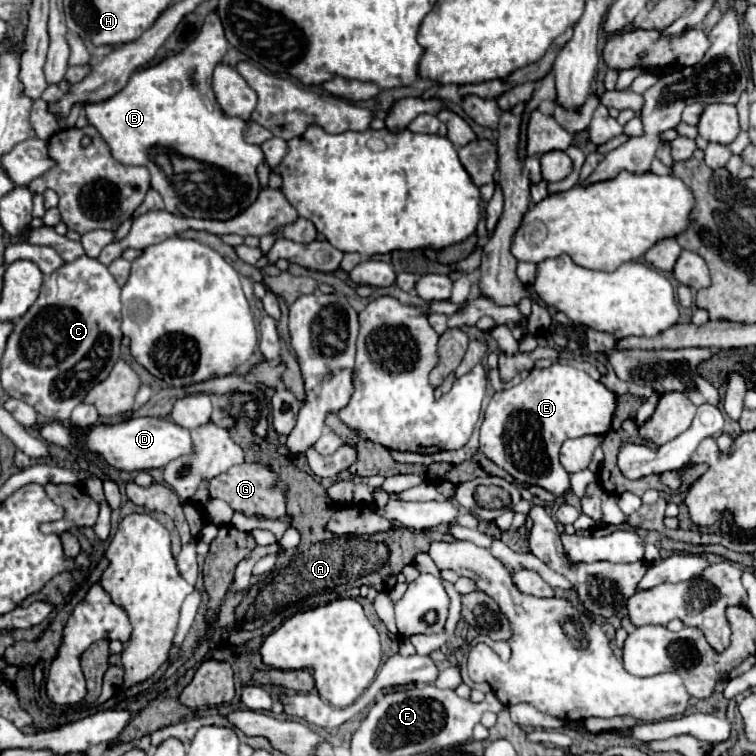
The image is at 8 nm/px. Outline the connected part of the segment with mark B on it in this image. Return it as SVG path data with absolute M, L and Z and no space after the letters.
M212 11L200 35L180 53L162 59L156 65L136 69L122 91L104 101L84 103L84 113L90 125L98 129L102 139L112 151L112 157L124 165L142 165L150 171L152 189L156 189L168 211L180 211L188 217L208 217L208 219L228 219L246 209L258 195L260 185L256 177L256 167L264 161L264 153L258 145L244 141L246 121L240 117L228 117L214 95L212 71L222 61L228 51L224 29L216 11Z

